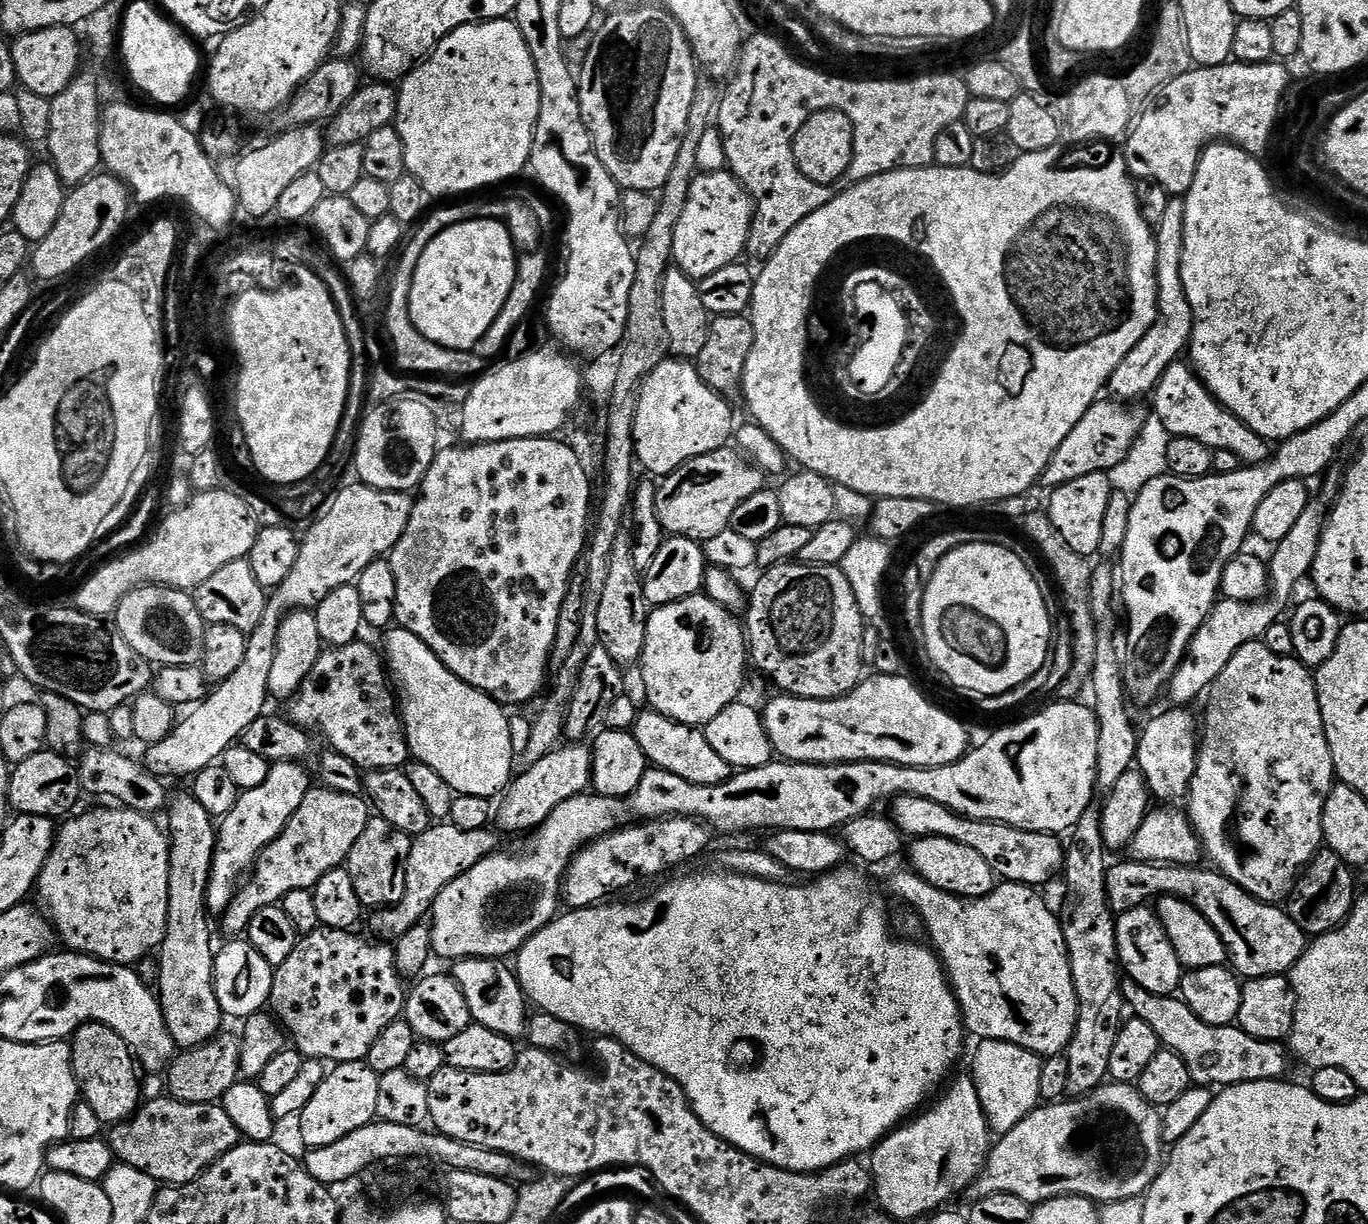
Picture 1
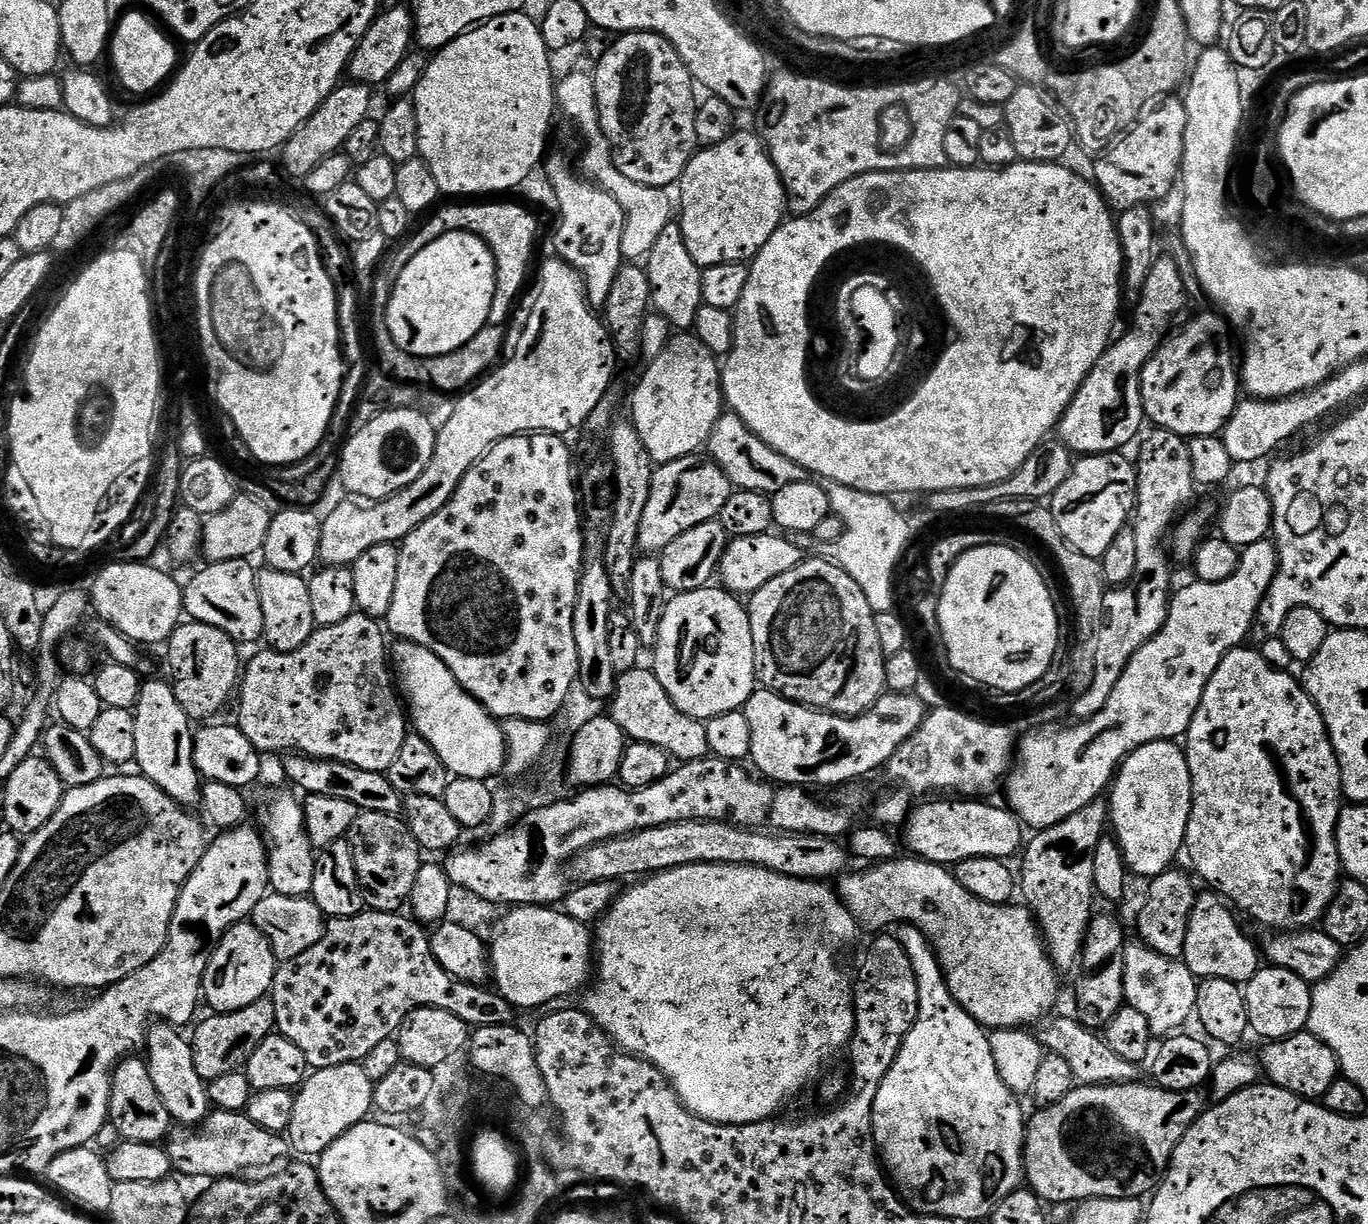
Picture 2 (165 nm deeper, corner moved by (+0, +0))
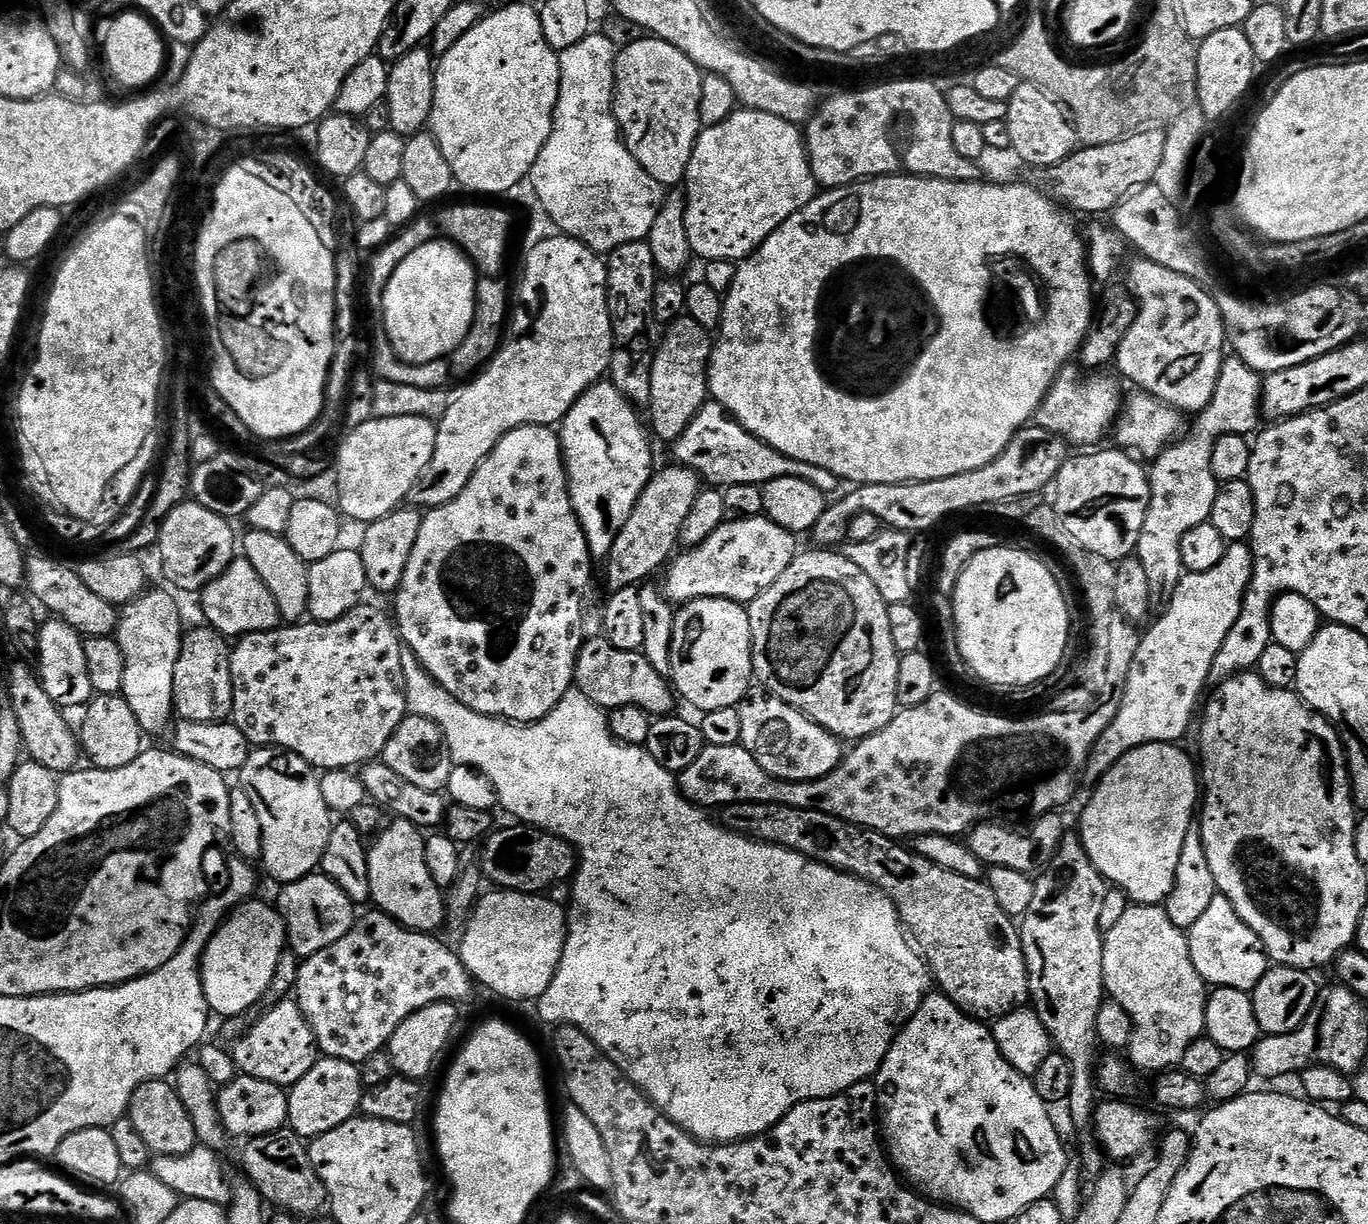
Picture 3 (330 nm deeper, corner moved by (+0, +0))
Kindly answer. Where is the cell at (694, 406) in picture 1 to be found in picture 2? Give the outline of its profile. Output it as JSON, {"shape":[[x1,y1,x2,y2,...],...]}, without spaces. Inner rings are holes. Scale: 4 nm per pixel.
{"shape":[[695,334,673,335,666,350,645,367,648,369,640,385,630,392,631,419,656,465,695,456,707,445,714,426,726,411,722,364,716,360,717,353,706,350]]}

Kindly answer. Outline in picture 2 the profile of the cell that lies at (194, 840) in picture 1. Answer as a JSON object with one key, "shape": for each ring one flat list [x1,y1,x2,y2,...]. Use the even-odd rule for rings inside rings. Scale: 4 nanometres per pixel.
{"shape":[[145,679,140,686,140,697,134,709,138,726,138,750,134,761,139,775,154,782,178,803,196,806,200,802,202,777,194,758,194,722,182,710,171,683,164,680]]}

